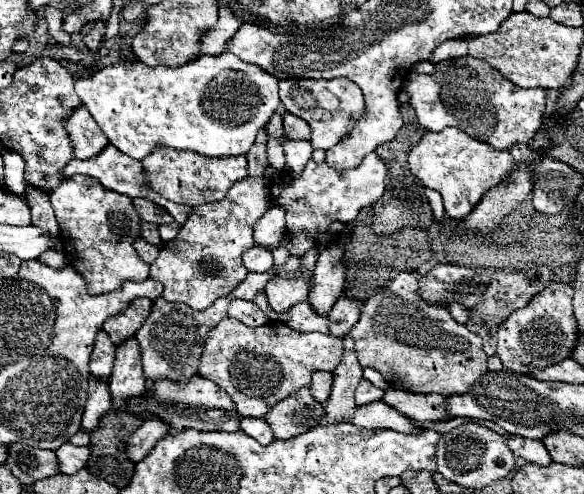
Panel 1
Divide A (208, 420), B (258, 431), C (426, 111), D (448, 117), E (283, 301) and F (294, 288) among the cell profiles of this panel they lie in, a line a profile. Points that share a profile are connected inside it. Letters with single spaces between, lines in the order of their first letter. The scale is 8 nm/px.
A
B
C D
E F

